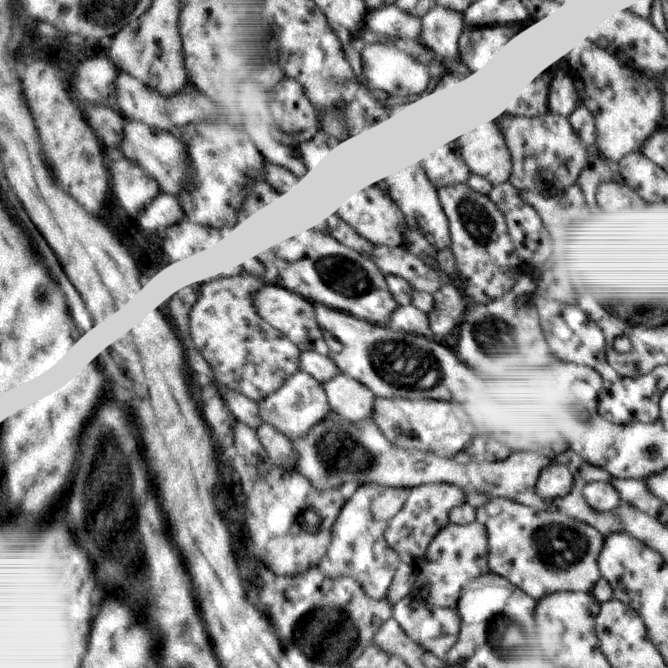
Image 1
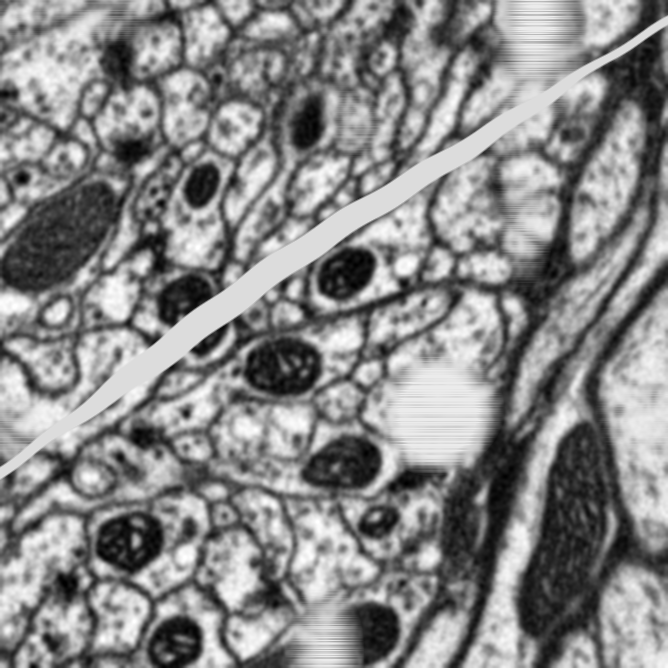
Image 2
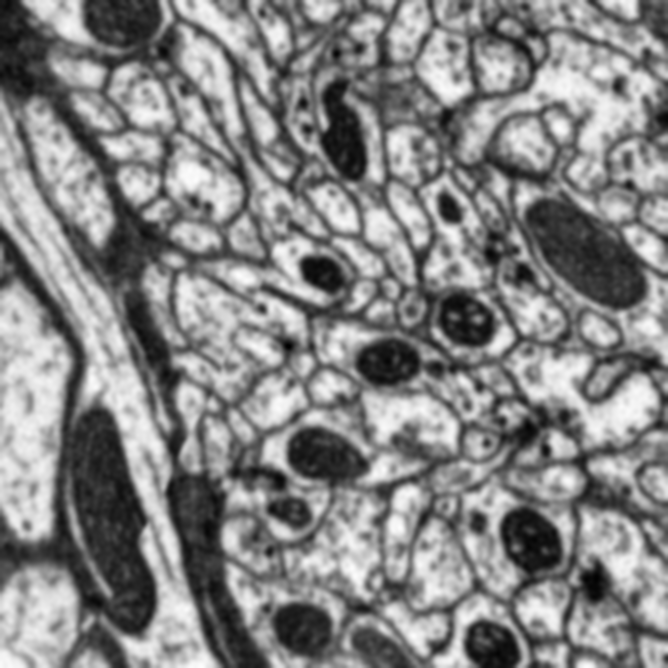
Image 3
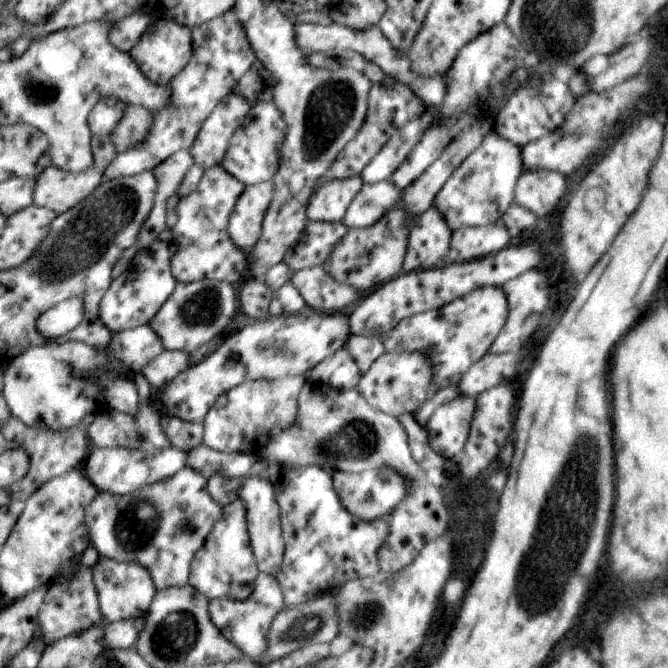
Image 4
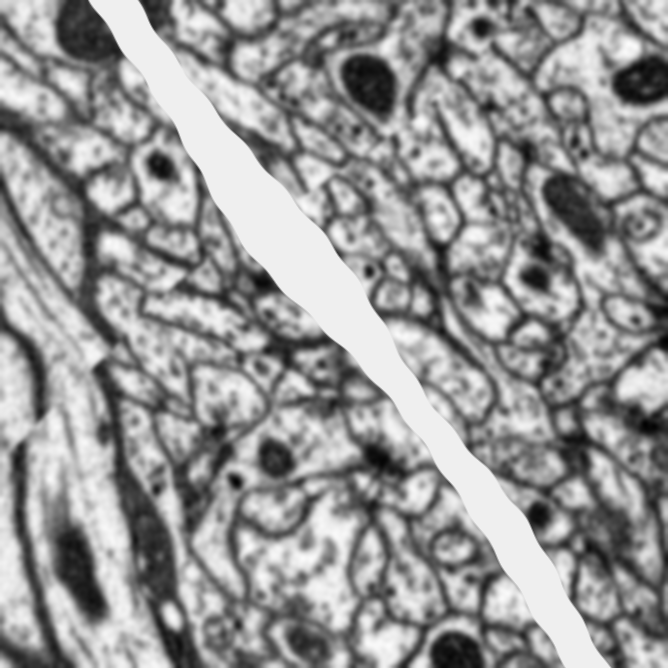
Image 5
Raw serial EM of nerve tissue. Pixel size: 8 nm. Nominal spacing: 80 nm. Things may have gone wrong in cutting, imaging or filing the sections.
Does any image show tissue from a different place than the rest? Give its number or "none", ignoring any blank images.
none

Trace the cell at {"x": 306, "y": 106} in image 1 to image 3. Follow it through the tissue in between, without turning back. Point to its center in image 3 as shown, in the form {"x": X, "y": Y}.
{"x": 298, "y": 106}

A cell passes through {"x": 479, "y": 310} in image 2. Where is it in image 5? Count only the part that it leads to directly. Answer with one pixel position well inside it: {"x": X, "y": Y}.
{"x": 165, "y": 352}

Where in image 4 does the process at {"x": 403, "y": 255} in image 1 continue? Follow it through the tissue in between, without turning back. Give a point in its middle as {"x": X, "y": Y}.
{"x": 313, "y": 247}

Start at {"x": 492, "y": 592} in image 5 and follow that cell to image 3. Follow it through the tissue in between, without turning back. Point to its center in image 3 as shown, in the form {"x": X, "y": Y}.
{"x": 540, "y": 609}

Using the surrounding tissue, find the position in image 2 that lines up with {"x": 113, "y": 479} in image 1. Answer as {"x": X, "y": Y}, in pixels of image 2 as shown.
{"x": 568, "y": 487}

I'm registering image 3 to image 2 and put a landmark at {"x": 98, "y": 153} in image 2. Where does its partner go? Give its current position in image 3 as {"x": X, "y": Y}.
{"x": 555, "y": 176}

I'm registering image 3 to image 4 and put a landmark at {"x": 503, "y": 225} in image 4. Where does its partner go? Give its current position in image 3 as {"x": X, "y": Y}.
{"x": 169, "y": 215}

